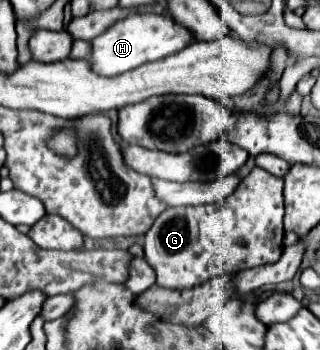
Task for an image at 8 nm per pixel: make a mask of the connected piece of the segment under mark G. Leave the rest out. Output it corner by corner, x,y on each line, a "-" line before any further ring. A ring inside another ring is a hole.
254,167
224,201
162,211
144,235
146,261
156,271
156,285
192,289
224,273
276,263
282,255
284,239
282,185
280,177

